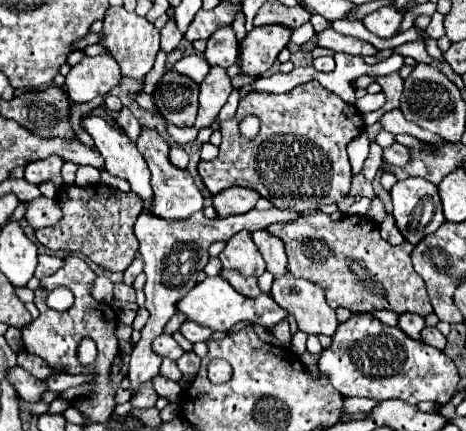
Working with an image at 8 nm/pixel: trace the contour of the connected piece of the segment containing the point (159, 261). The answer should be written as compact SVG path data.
M271 208L265 212L249 210L247 214L213 218L213 220L205 218L203 212L195 212L191 218L187 218L187 222L163 220L163 218L155 218L151 214L145 214L145 212L139 214L139 218L135 222L135 236L139 240L139 254L145 262L147 284L145 284L143 292L147 296L145 308L149 310L149 320L147 320L145 328L141 330L141 340L135 344L135 348L131 352L129 374L127 374L131 378L131 390L137 390L139 384L143 384L159 374L161 358L159 358L159 354L155 354L155 350L151 350L151 342L163 332L163 326L175 314L175 304L195 286L197 274L205 268L205 264L209 260L209 254L207 254L209 246L217 240L227 242L233 234L237 234L241 230L255 232L255 230L263 230L265 226L269 226L273 222L295 220L297 216L299 216L297 212L279 210L279 208Z

